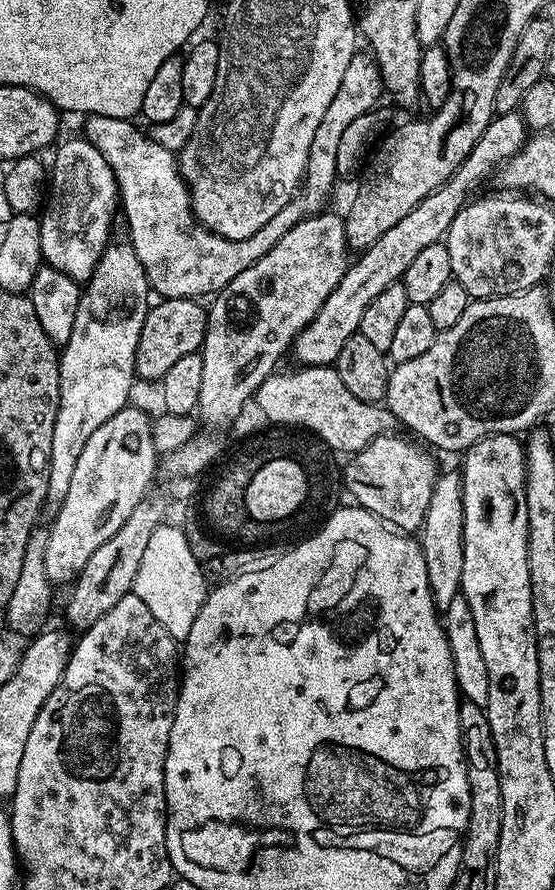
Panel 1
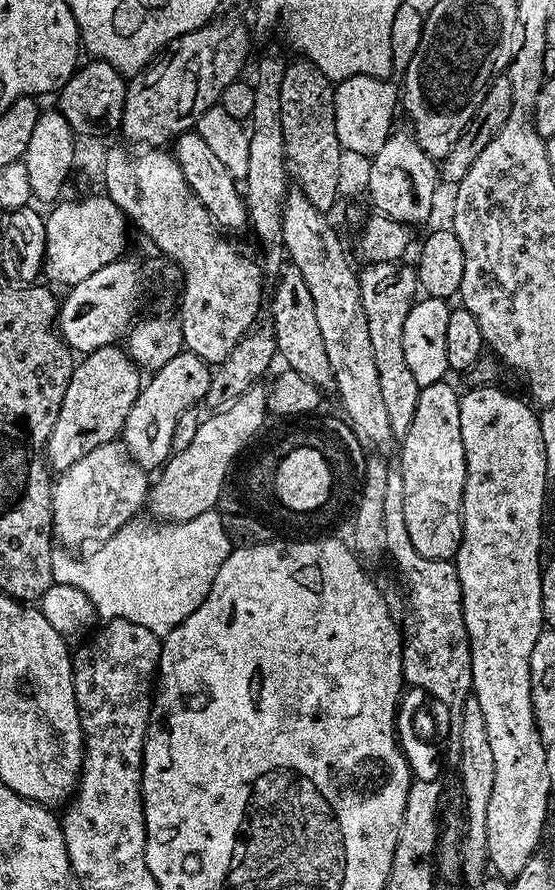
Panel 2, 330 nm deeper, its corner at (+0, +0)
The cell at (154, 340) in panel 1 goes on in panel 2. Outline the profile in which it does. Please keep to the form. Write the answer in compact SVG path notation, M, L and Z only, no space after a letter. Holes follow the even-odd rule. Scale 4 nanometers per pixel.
M123 347L99 348L81 360L84 361L81 364L79 361L70 374L70 386L66 386L58 422L54 422L48 439L46 459L57 473L74 466L78 458L86 458L97 446L113 443L123 433L130 406L134 406L142 387L141 369Z

